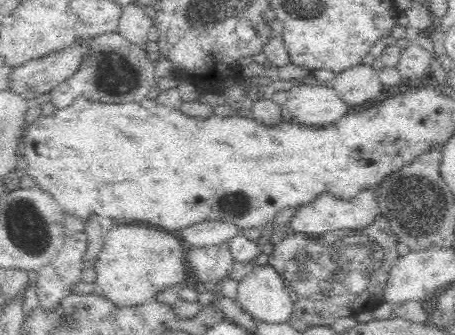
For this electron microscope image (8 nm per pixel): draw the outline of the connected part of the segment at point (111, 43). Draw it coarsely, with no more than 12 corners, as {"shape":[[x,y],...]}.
{"shape":[[118,32],[80,39],[68,80],[48,93],[142,101],[156,86],[145,48]]}

